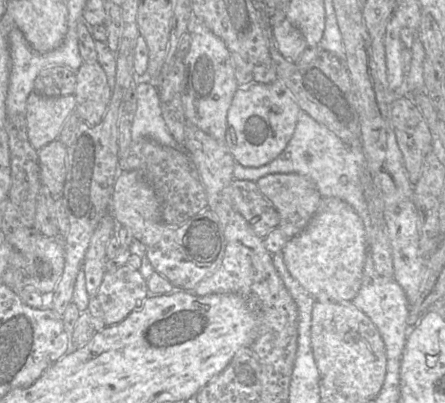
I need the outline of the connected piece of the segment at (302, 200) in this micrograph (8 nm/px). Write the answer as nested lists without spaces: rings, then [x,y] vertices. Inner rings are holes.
[[[274,173],[257,181],[261,192],[271,201],[280,215],[277,228],[290,239],[302,232],[315,215],[322,196],[316,184],[308,177],[297,173]]]

